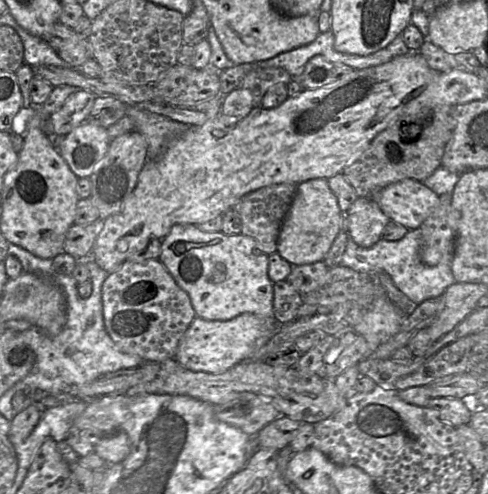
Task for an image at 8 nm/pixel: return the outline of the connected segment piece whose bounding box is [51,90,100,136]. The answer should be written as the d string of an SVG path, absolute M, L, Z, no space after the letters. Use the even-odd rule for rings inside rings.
M87 90L75 91L64 105L51 115L53 133L67 135L89 120L97 96Z

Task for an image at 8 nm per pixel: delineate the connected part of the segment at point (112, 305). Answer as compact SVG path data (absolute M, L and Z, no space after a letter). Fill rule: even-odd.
M159 258L150 259L144 262L125 261L117 270L115 270L112 273L109 273L102 285L101 297L103 306L102 314L104 325L111 339L122 351L129 354L138 355L147 362L161 362L166 359L175 358L181 337L196 317L196 313L192 306L189 295L182 288L179 287L179 285L175 282L174 278L168 272L168 270L160 262Z

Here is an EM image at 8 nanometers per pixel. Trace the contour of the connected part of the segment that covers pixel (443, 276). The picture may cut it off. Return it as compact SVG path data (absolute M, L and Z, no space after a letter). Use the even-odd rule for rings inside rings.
M418 228L416 230L408 230L406 235L398 241L380 239L372 247L363 248L348 236L346 250L342 256L340 265L369 275L377 272L388 273L395 286L418 306L426 300L443 295L449 286L456 283L451 263L428 266L421 261L419 255L420 239L421 233Z

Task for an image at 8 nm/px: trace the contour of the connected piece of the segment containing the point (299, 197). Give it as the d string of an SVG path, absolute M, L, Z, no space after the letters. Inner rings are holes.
M310 179L297 185L279 232L277 252L292 265L323 261L340 231L341 210L327 179Z

